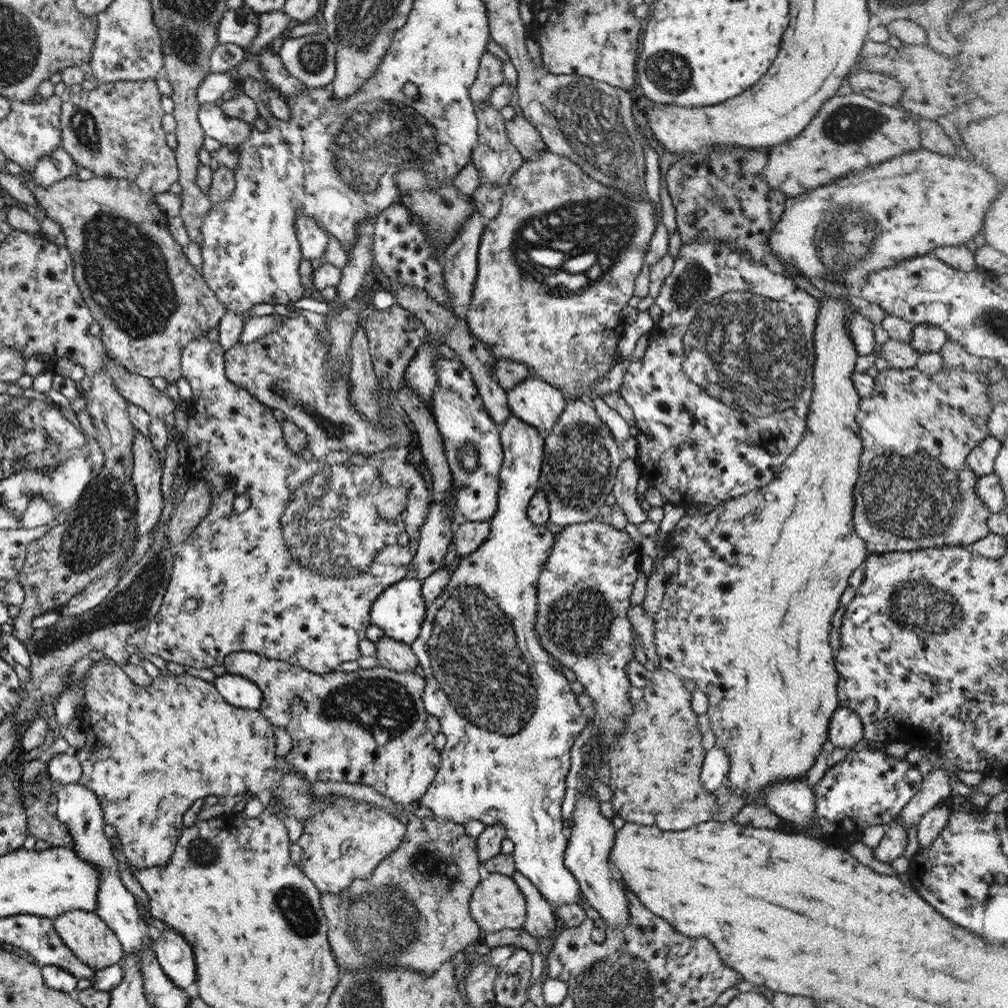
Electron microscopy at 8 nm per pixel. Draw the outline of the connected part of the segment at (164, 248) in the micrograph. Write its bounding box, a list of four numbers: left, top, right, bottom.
[18,175,225,383]

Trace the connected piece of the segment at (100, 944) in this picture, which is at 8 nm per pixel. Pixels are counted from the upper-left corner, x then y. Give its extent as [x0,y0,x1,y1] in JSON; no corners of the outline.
[52,910,124,971]

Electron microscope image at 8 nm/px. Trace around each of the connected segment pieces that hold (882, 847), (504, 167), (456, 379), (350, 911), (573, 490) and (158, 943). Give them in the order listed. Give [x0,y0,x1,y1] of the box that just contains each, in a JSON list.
[[872,818,907,863],[470,102,522,185],[429,353,503,522],[320,816,483,974],[538,401,623,529],[153,929,195,989]]

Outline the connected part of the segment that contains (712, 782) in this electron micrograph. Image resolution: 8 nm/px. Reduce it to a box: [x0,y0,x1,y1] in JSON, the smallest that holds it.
[699,745,729,792]

